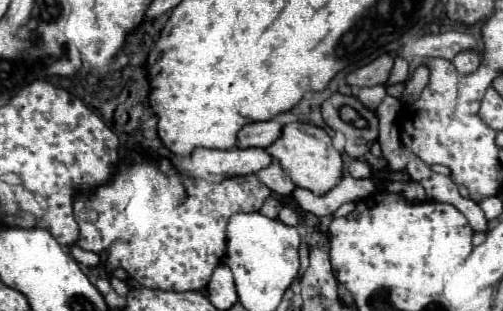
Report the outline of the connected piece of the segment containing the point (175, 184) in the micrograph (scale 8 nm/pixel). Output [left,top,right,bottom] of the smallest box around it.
[73,149,271,291]

